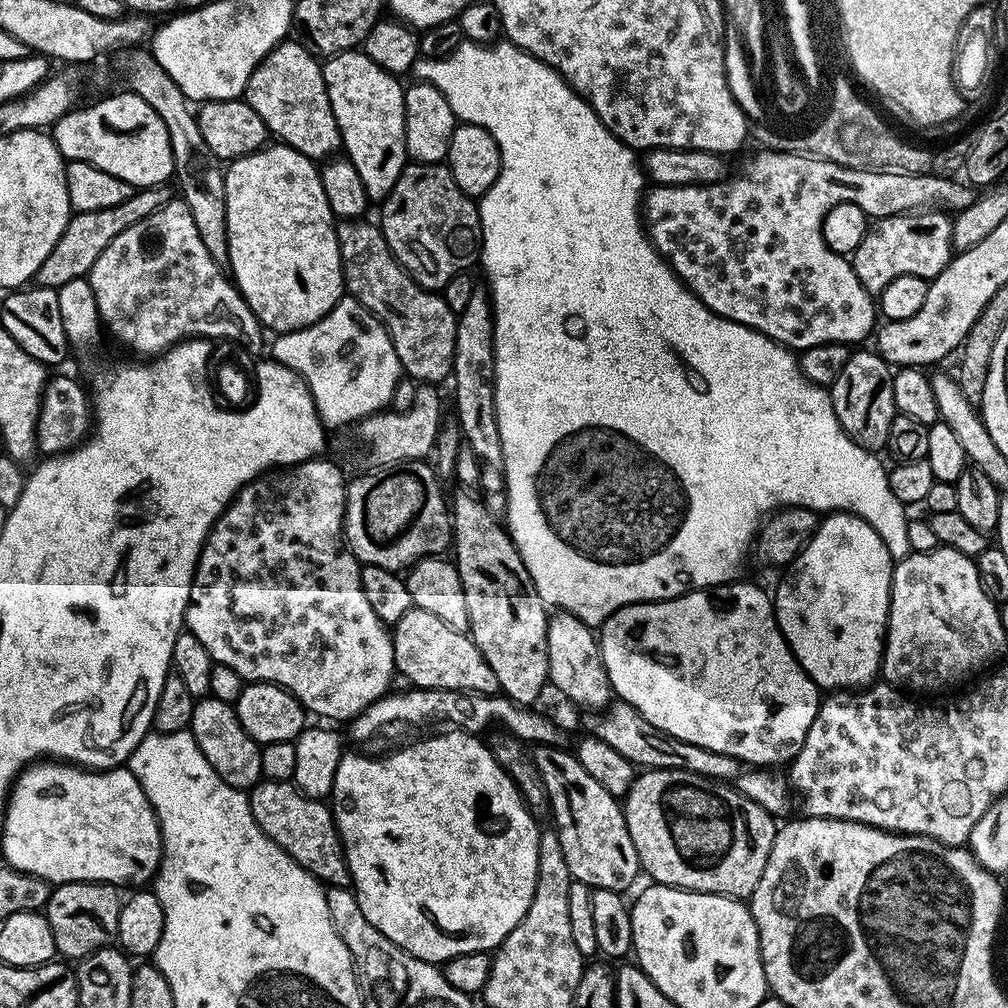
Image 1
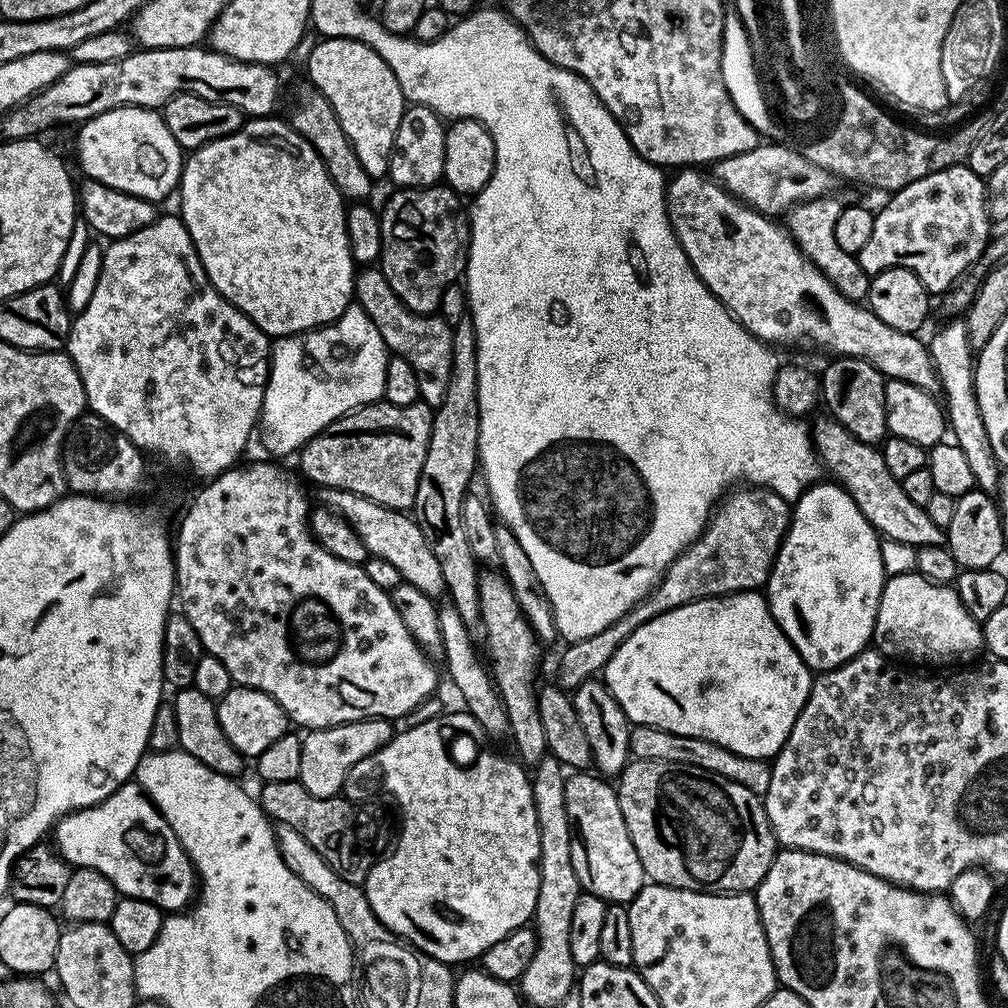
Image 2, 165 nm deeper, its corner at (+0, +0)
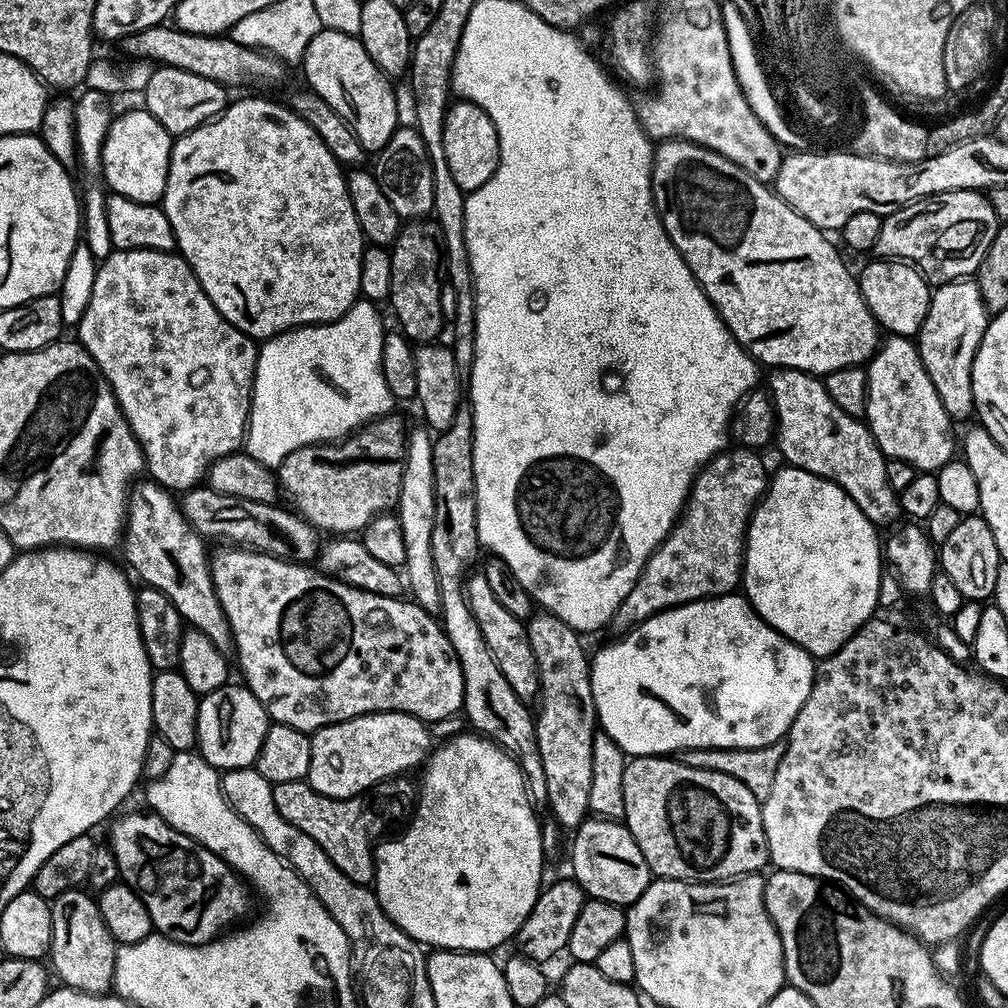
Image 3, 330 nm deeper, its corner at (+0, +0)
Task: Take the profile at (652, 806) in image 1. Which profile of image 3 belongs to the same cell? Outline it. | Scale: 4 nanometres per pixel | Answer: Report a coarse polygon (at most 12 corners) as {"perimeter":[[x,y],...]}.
{"perimeter":[[638,756],[624,827],[653,877],[769,867],[761,801],[730,774]]}

